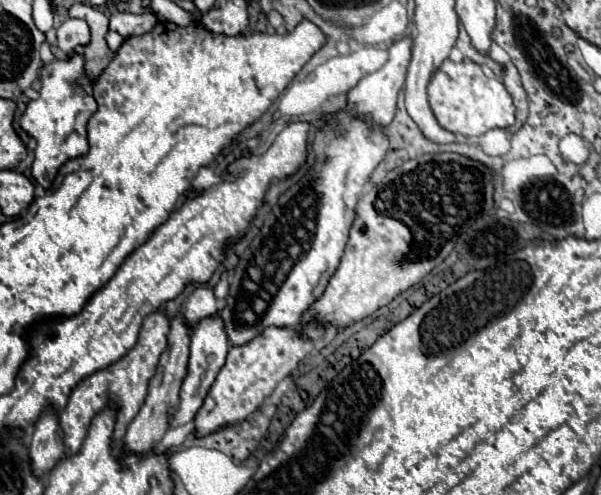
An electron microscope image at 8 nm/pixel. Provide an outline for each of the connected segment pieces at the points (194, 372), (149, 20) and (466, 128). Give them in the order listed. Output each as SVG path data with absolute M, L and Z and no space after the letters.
M220 312L216 316L208 316L208 318L202 318L198 324L196 324L196 330L192 334L192 346L190 346L190 364L188 364L188 376L184 378L182 382L182 390L180 390L180 406L170 422L170 426L180 426L180 424L186 424L190 422L196 412L200 410L200 406L204 404L204 398L210 390L210 386L214 384L216 380L216 374L220 372L220 368L224 366L224 360L226 360L226 354L228 354L228 348L230 348L230 340L228 340L228 334L224 330L224 320L220 316Z
M116 12L110 16L110 30L122 34L124 38L140 36L150 32L156 26L156 16L152 12L148 14L128 14L128 12Z
M446 60L428 84L430 108L442 128L462 134L462 136L480 136L492 128L508 128L514 124L514 104L512 96L504 84L482 70L480 64L464 60L452 62Z

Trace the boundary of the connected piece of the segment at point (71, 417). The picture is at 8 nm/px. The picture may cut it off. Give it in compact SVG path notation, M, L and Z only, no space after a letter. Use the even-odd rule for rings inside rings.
M156 310L156 312L148 314L140 328L136 346L126 356L122 356L118 362L110 364L104 370L94 372L92 376L84 378L82 382L76 384L76 388L72 390L72 394L68 398L66 408L58 414L60 426L64 430L64 442L66 442L68 454L80 450L80 444L88 432L88 426L90 426L94 414L104 410L110 396L118 404L118 422L116 422L116 430L114 430L114 444L120 444L124 440L128 424L132 422L132 418L138 414L140 406L144 404L144 398L148 392L148 382L152 380L152 374L156 374L156 362L160 360L160 354L166 350L168 332L170 332L170 318L166 316L164 310Z

